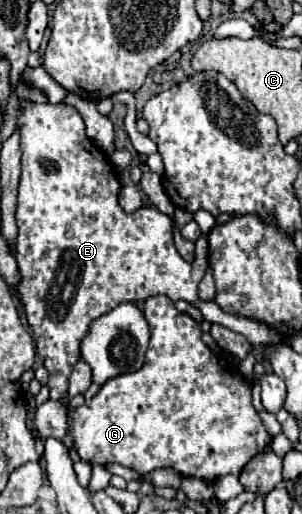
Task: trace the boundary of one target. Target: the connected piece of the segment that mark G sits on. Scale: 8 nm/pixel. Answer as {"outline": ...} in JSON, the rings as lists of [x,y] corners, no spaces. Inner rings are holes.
{"outline":[[[159,294],[147,298],[143,314],[151,330],[143,368],[107,380],[91,400],[71,412],[69,434],[75,450],[81,460],[89,464],[115,462],[139,474],[157,468],[173,468],[181,476],[195,476],[209,482],[227,474],[239,474],[255,454],[263,452],[263,440],[265,450],[273,440],[251,404],[251,386],[245,382],[237,366],[219,360],[209,346],[203,344],[199,324],[191,316],[177,312],[167,296]]]}

